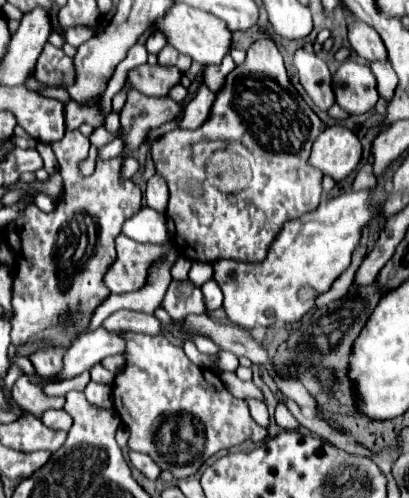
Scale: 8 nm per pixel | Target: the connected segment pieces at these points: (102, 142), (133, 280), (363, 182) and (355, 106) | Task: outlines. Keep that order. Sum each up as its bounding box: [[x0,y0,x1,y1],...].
[[89,127,122,148],[104,234,168,294],[354,156,378,190],[332,60,378,114]]

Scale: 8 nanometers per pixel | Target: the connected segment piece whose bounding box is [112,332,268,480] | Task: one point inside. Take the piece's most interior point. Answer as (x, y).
(159, 390)

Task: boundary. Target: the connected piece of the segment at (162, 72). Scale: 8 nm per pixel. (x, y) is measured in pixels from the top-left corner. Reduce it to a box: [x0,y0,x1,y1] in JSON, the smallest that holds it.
[123,64,182,96]

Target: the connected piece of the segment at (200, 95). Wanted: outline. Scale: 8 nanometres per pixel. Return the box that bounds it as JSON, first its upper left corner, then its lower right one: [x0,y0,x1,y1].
[180,82,214,128]

